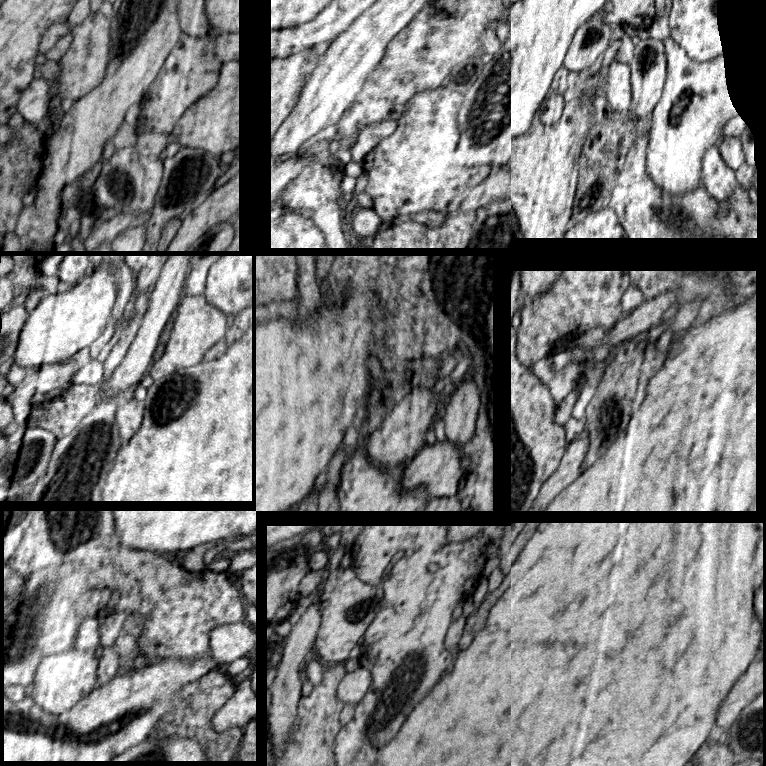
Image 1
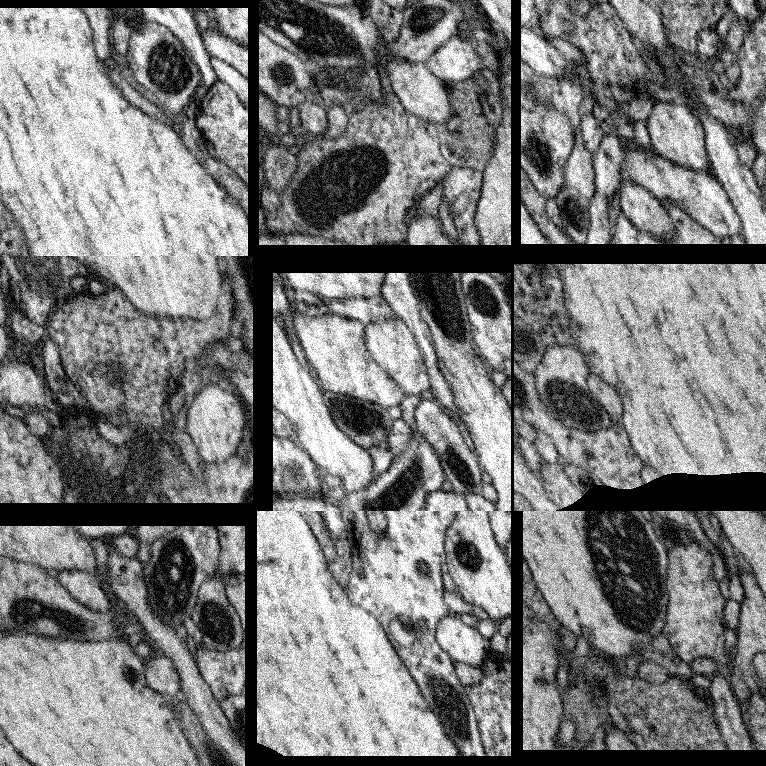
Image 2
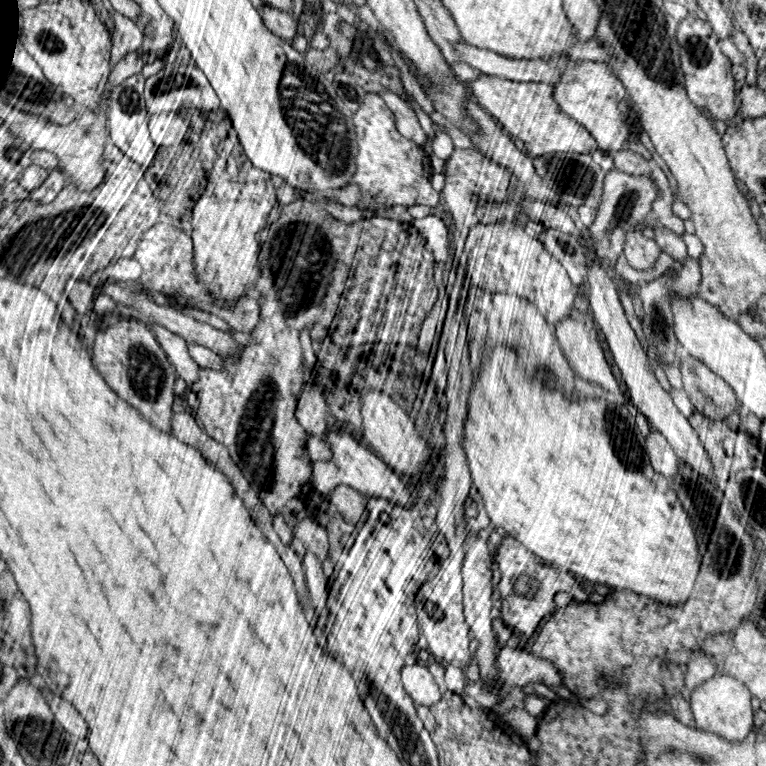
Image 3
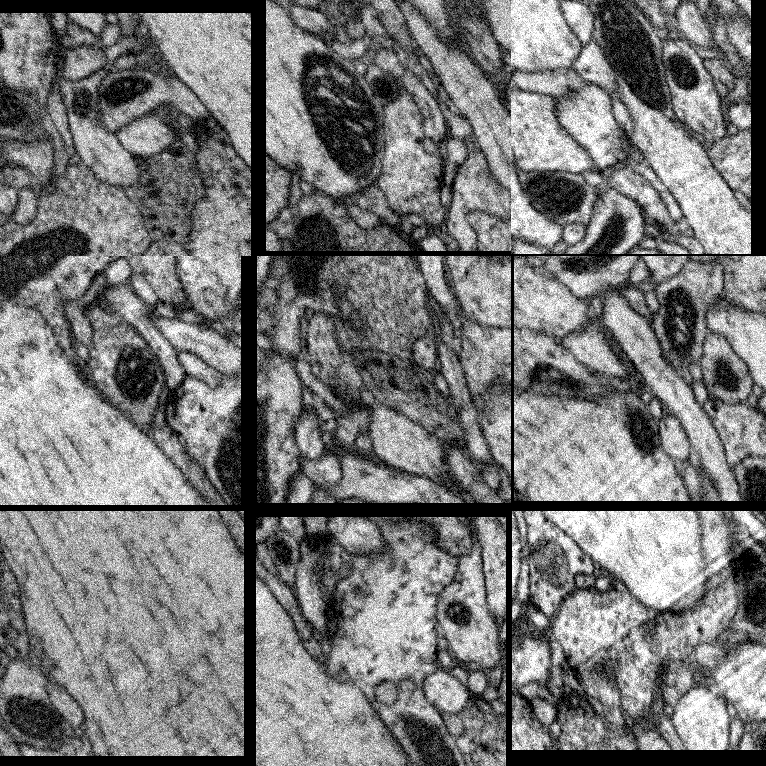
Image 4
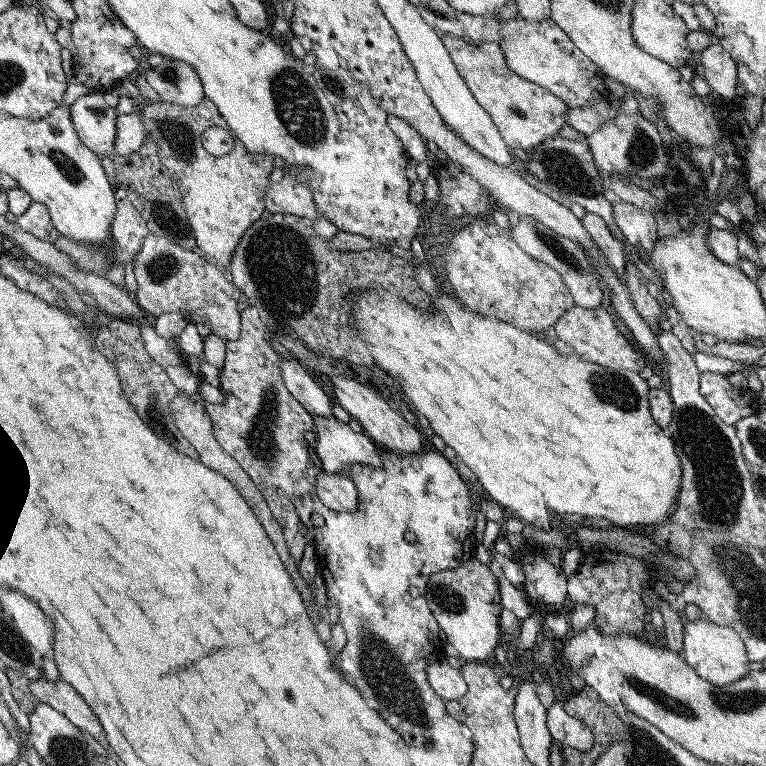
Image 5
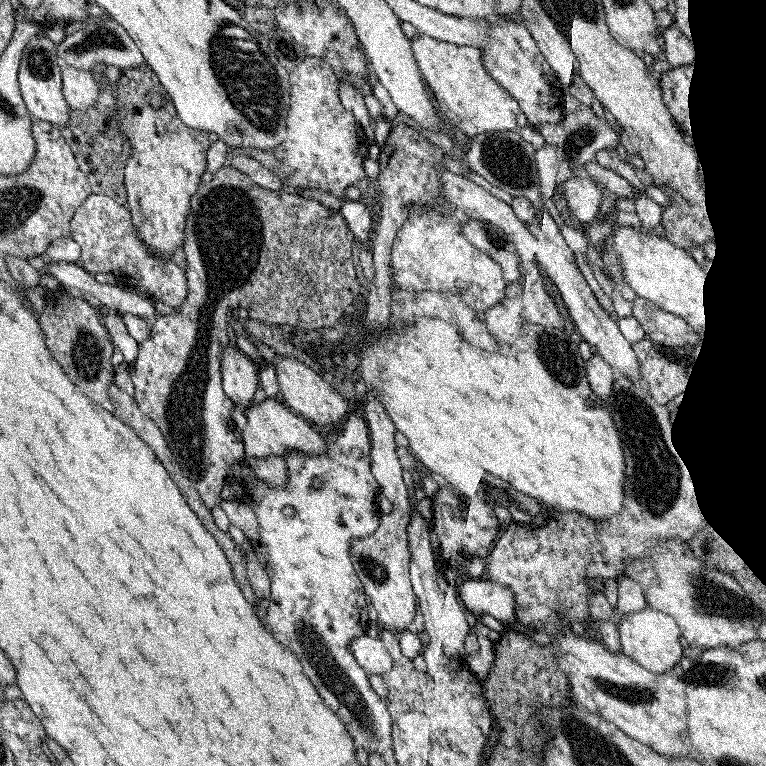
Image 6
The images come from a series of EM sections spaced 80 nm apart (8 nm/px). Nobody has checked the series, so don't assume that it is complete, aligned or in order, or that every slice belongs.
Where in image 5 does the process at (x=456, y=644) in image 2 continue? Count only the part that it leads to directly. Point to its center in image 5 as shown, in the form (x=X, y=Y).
(x=450, y=683)

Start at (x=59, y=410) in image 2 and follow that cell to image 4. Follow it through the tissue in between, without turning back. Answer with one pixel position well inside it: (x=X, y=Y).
(x=532, y=664)

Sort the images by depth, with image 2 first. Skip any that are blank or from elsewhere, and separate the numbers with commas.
2, 4, 3, 6, 1, 5

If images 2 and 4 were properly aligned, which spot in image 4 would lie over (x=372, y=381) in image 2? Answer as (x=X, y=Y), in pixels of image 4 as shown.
(x=574, y=157)

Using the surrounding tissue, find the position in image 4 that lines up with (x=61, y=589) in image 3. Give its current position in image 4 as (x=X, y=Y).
(x=44, y=568)

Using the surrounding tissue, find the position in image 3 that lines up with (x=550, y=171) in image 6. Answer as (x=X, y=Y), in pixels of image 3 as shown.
(x=610, y=187)

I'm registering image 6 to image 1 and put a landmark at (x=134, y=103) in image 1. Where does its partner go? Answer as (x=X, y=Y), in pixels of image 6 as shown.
(x=561, y=84)

